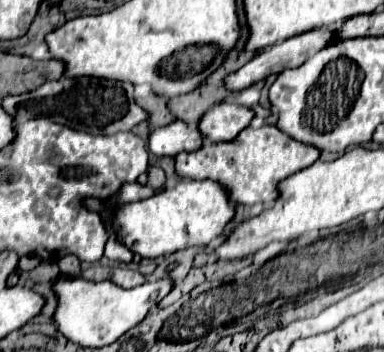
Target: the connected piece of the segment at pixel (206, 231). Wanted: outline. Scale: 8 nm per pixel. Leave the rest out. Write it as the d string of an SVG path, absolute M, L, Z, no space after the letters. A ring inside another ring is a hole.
M181 180L175 188L157 192L147 200L117 206L109 224L115 228L117 240L133 254L159 258L189 246L209 244L223 232L233 214L235 208L221 184L213 180Z

